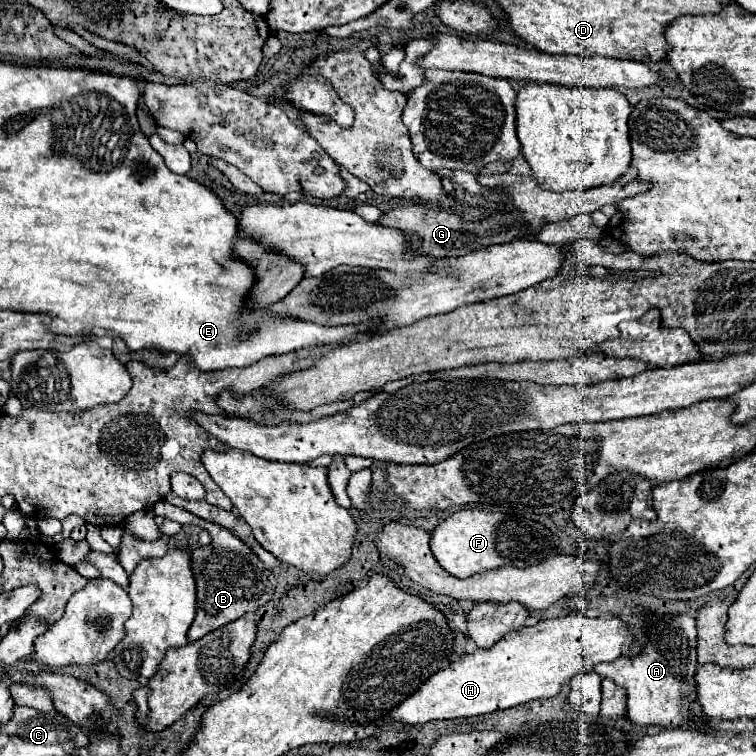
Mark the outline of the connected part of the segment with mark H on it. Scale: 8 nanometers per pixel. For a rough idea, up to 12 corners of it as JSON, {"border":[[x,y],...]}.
{"border":[[619,618],[505,634],[387,712],[409,726],[553,698],[617,660]]}

